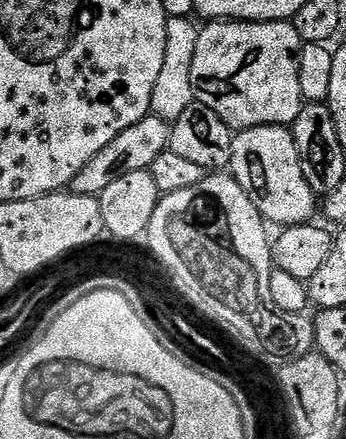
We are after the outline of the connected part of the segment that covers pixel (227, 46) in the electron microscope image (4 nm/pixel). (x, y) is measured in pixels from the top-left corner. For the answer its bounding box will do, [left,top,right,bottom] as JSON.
[190,20,302,132]

